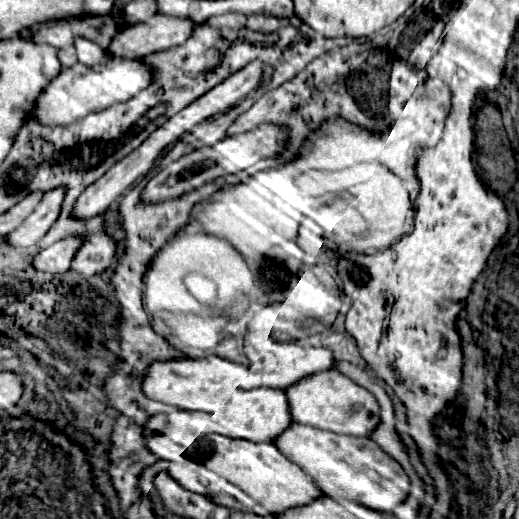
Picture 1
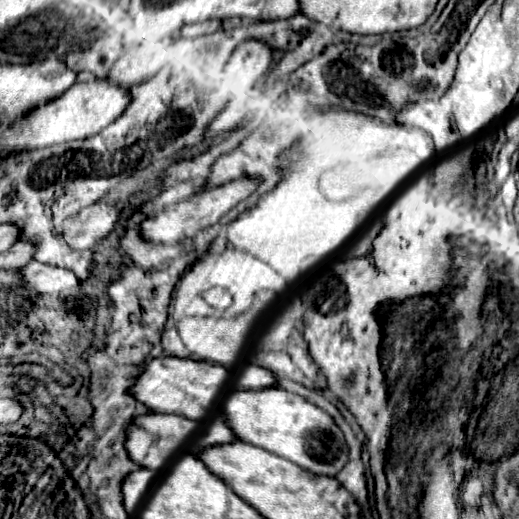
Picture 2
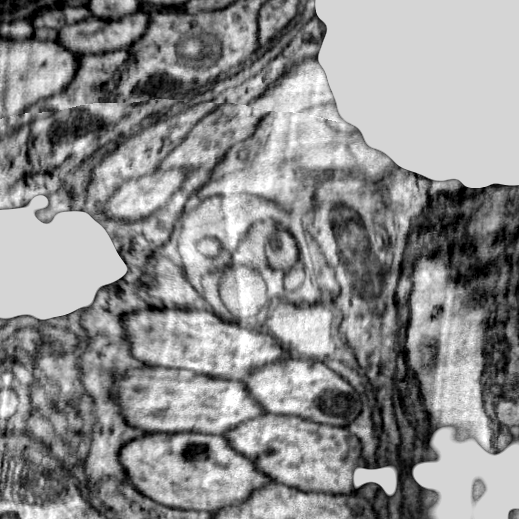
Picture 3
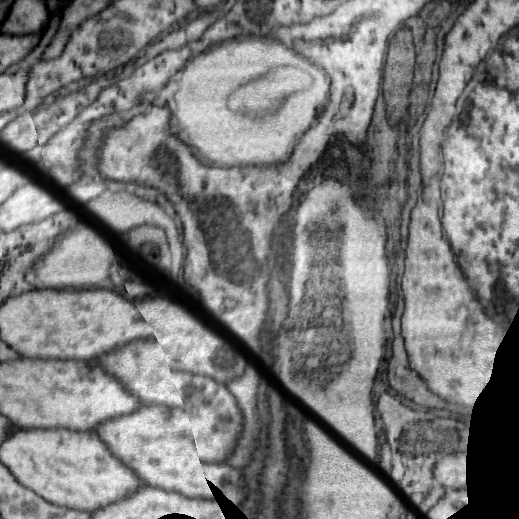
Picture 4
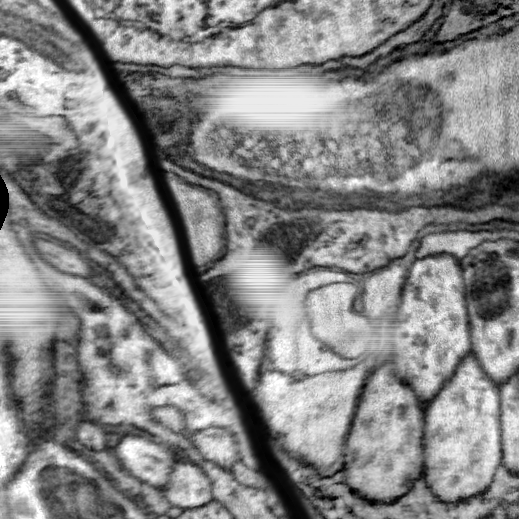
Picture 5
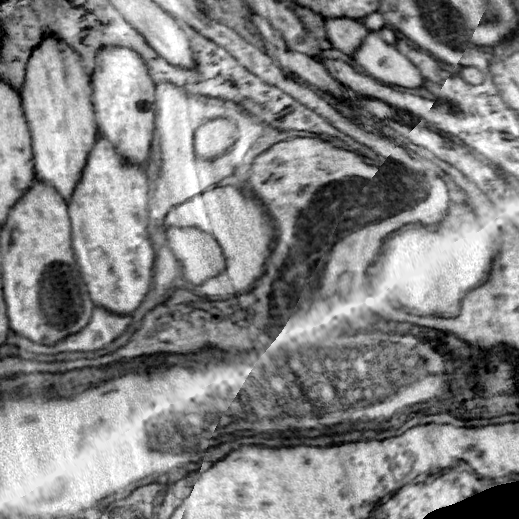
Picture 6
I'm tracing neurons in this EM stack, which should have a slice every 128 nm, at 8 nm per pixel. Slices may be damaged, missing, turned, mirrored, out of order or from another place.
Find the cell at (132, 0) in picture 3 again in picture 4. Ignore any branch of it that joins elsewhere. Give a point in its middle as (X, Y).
(29, 15)

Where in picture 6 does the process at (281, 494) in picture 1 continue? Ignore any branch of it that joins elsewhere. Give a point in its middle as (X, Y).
(0, 169)

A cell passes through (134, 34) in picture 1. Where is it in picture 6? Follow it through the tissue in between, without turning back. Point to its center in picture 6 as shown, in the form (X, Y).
(344, 34)

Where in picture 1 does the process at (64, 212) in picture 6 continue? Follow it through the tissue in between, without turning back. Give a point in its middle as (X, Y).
(352, 468)

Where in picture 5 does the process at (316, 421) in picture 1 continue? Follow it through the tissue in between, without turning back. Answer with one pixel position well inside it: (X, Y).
(432, 337)

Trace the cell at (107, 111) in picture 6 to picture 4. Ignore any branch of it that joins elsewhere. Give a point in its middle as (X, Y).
(87, 326)

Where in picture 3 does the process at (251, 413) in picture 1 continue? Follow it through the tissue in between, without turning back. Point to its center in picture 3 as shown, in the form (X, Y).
(167, 401)

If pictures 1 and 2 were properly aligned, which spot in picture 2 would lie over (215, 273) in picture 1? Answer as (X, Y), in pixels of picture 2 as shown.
(253, 291)

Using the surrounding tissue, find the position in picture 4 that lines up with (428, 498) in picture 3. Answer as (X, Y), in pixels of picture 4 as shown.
(336, 480)

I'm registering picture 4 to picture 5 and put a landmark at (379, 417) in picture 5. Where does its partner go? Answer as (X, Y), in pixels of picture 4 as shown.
(55, 311)

